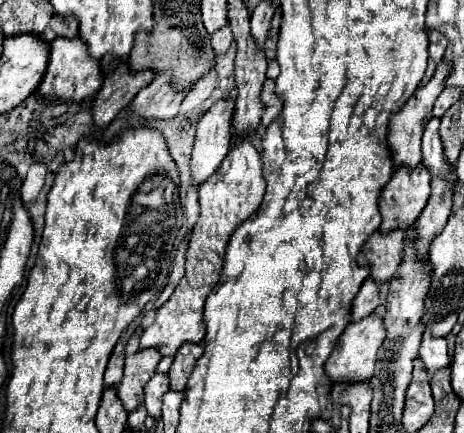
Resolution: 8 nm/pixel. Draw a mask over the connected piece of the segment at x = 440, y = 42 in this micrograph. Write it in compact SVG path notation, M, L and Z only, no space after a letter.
M431 30L431 32L429 32L429 66L427 66L427 72L425 72L425 76L423 76L425 82L433 76L437 64L441 62L443 54L445 54L445 48L447 48L447 40L445 40L445 36L443 36L441 32Z

